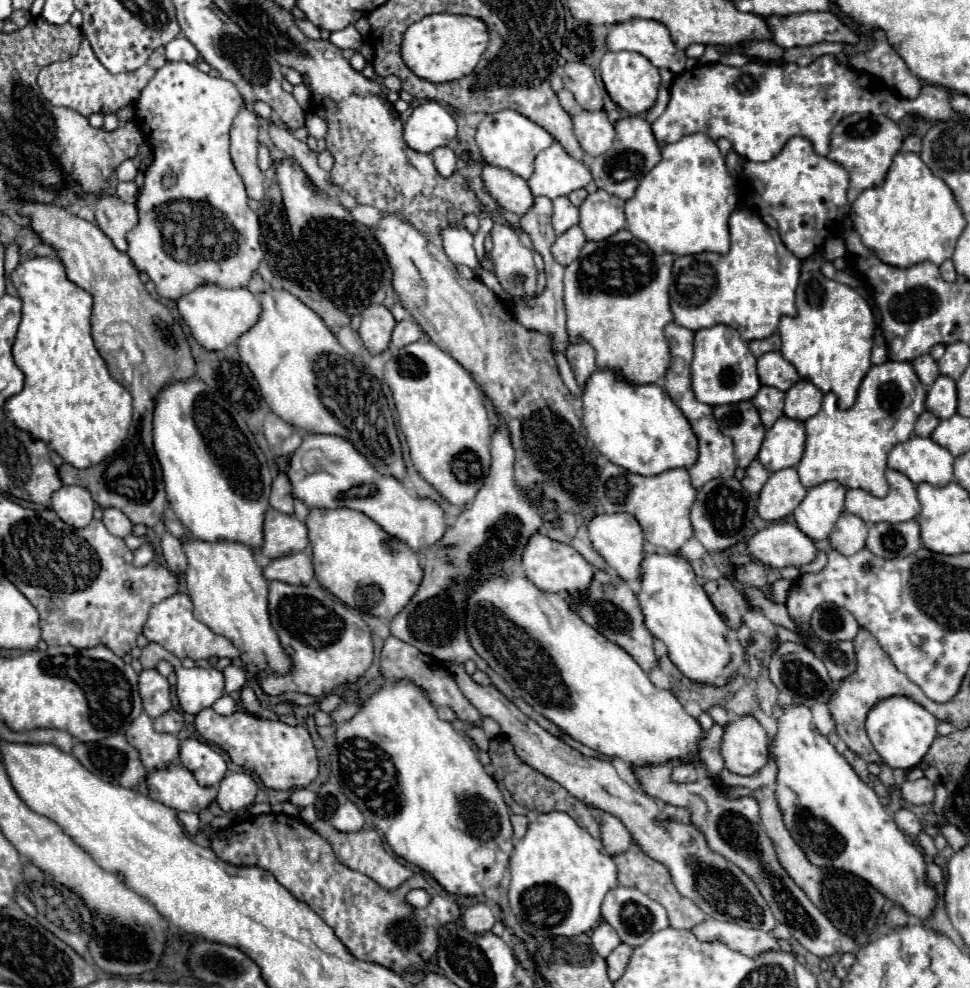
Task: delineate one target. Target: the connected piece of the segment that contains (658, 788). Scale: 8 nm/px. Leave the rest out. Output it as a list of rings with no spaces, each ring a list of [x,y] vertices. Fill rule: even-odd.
[[[667,762],[661,766],[643,766],[635,768],[639,786],[653,798],[659,798],[667,804],[681,806],[691,812],[691,824],[705,836],[709,848],[719,856],[727,858],[729,862],[737,864],[759,888],[761,896],[769,904],[777,922],[785,924],[791,936],[805,946],[811,954],[819,958],[827,958],[835,952],[853,952],[859,950],[857,942],[841,932],[829,922],[829,918],[805,896],[805,892],[791,880],[785,868],[779,864],[773,840],[767,836],[765,828],[761,826],[759,806],[753,798],[727,798],[727,794],[711,780],[711,792],[705,792],[705,784],[675,784],[671,780],[671,770],[675,762]]]

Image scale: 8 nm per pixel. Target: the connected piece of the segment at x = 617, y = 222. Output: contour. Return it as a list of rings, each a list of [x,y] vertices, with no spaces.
[[[597,190],[579,206],[579,226],[587,240],[605,240],[625,228],[625,202],[605,190]]]

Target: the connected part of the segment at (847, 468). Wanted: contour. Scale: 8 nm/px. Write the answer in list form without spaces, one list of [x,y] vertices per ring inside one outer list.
[[[893,362],[871,366],[859,386],[859,396],[849,410],[837,408],[837,396],[825,394],[819,414],[805,422],[807,442],[797,466],[805,488],[837,480],[847,488],[861,488],[873,496],[887,496],[885,480],[887,454],[895,444],[911,438],[915,420],[925,410],[927,388],[919,382],[911,362]]]

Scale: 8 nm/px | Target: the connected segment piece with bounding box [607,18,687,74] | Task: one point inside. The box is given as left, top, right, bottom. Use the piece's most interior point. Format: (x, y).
(650, 38)

